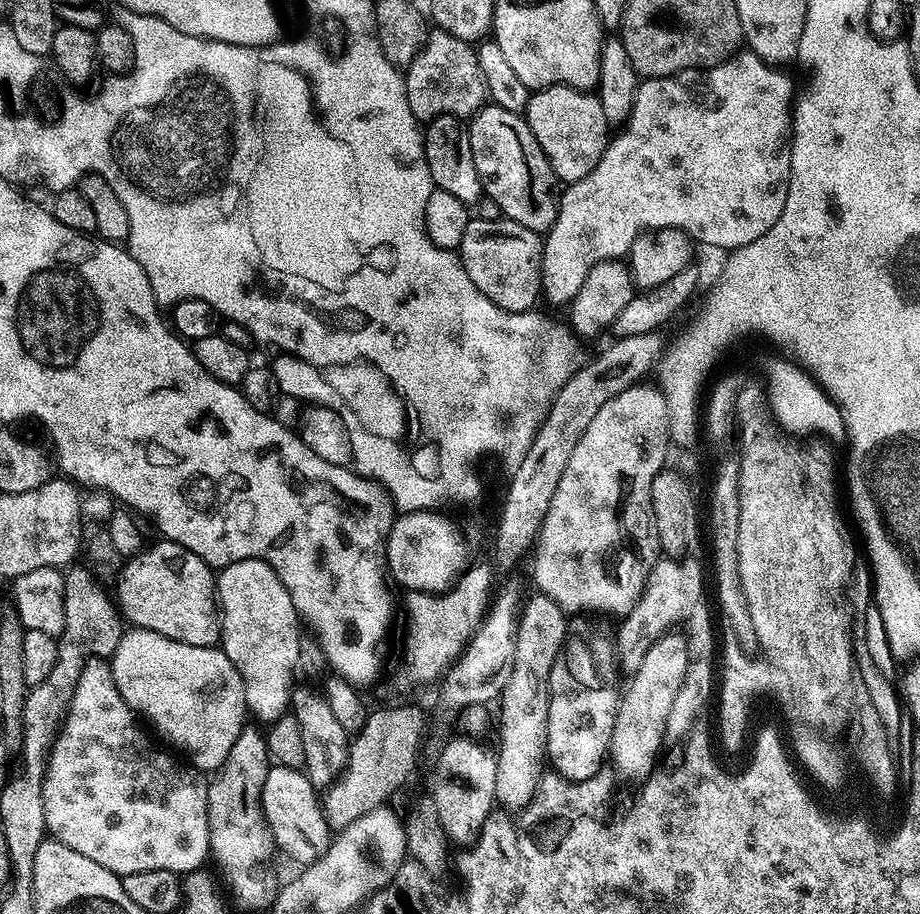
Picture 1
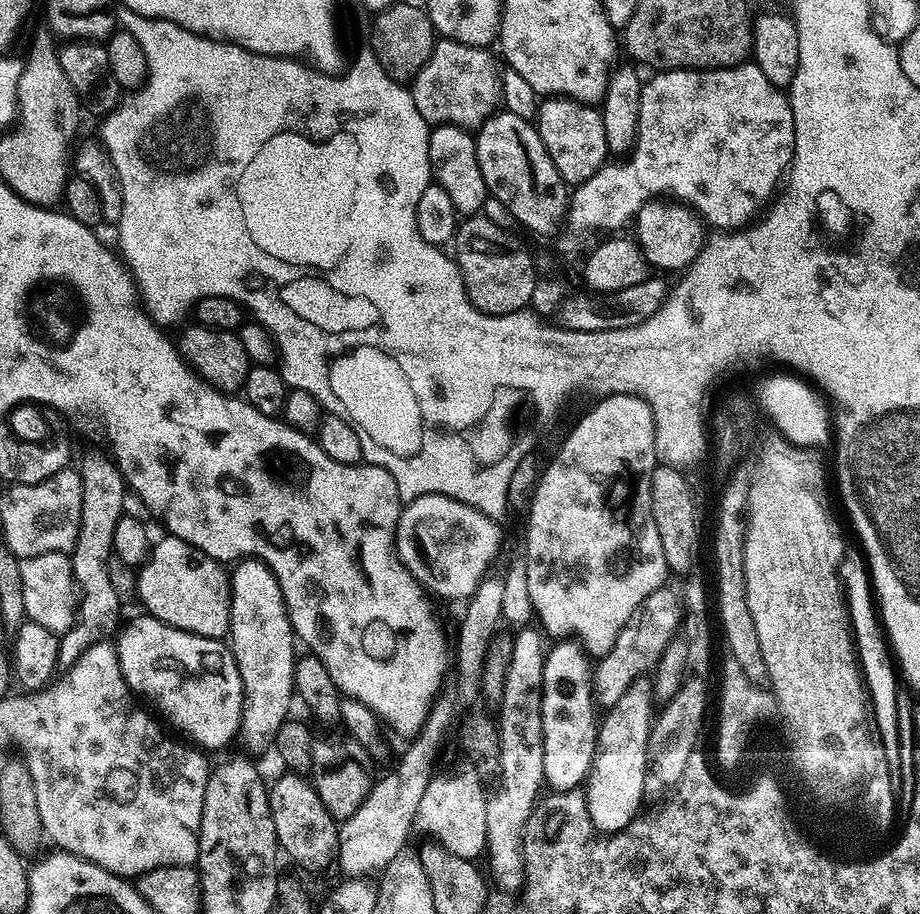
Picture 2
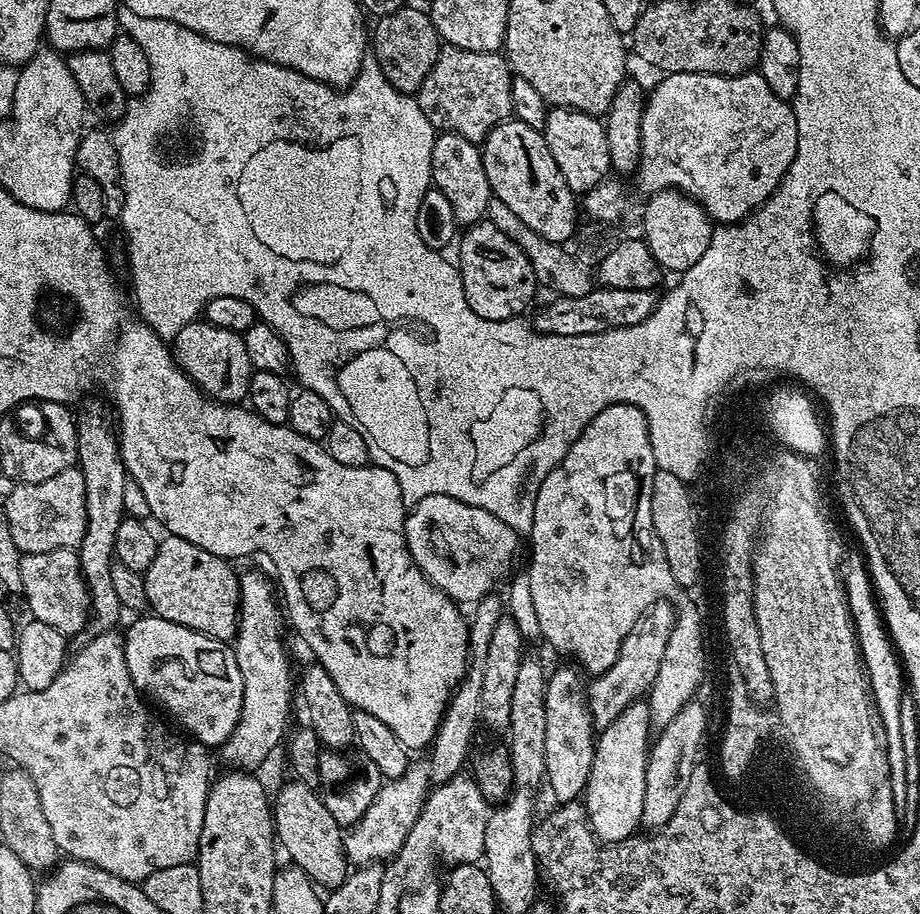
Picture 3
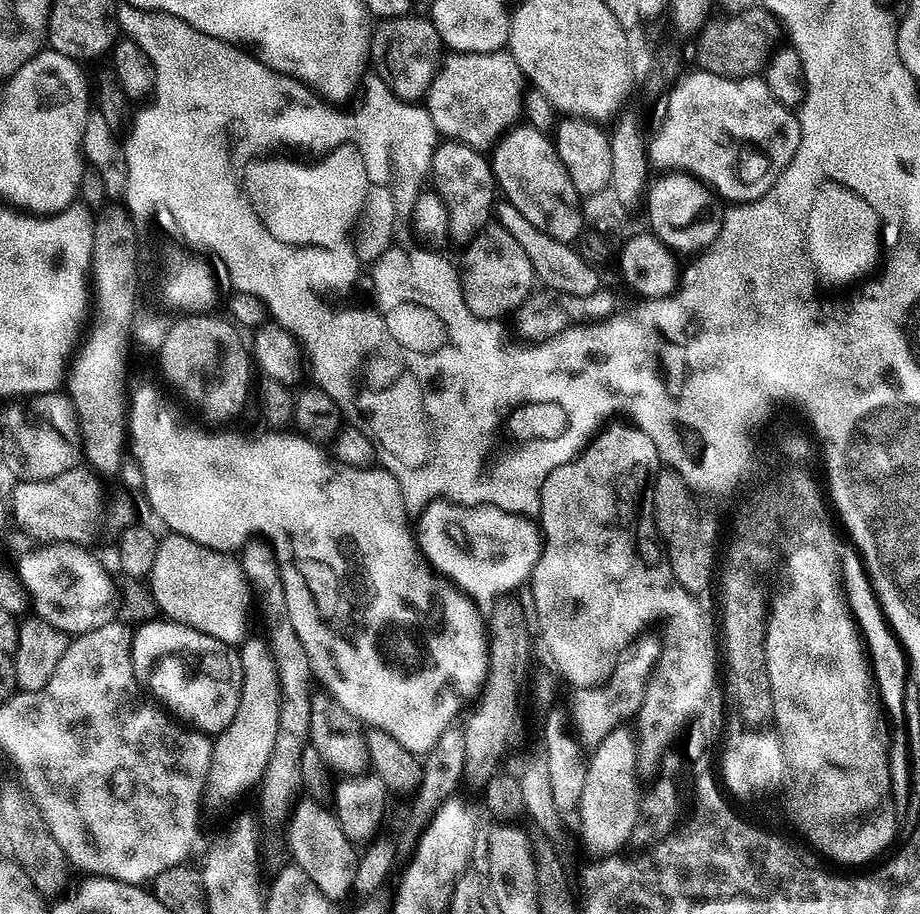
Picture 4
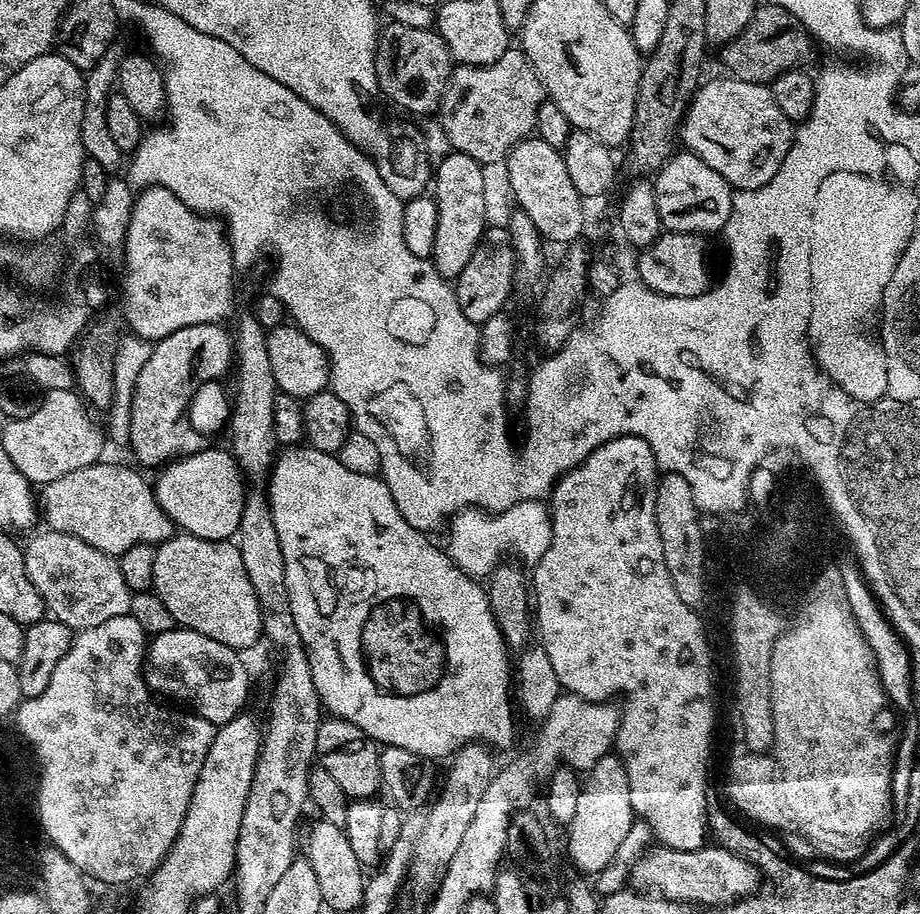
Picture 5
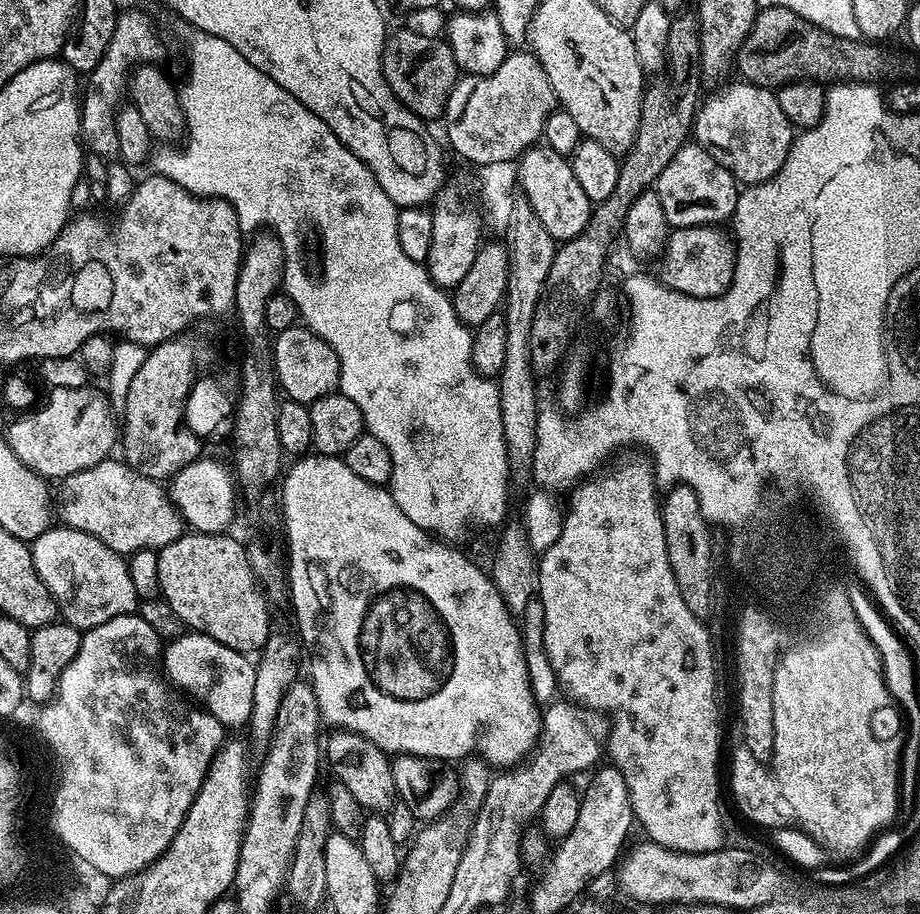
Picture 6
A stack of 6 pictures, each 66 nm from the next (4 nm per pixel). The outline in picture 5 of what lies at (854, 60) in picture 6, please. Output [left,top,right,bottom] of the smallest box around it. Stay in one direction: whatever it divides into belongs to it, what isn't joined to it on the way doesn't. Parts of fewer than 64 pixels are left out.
[719,2,814,85]

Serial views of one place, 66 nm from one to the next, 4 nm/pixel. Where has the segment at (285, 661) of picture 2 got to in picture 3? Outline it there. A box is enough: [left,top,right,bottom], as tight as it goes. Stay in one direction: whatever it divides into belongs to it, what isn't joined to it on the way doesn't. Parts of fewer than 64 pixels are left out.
[222,572,294,770]

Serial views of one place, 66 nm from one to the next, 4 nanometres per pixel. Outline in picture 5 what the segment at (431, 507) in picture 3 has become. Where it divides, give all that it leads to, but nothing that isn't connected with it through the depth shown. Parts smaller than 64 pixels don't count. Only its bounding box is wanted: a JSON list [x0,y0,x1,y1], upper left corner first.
[446,499,552,578]

